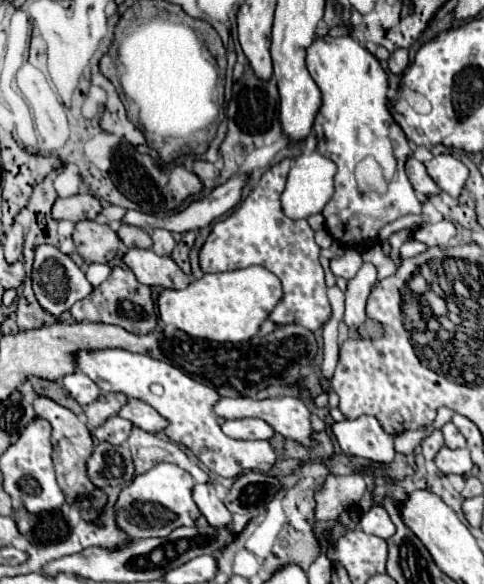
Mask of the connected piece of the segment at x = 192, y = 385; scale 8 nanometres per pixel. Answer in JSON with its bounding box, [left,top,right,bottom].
[77,349,275,477]

